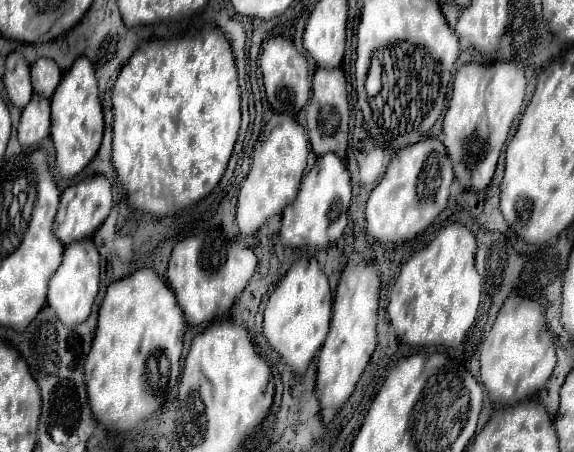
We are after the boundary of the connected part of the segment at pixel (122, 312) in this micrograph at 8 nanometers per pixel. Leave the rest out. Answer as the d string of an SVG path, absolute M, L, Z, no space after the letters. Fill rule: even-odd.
M138 268L130 276L124 276L106 288L106 296L100 306L96 336L86 358L88 400L100 424L114 432L130 432L142 420L156 414L152 412L152 354L182 354L182 336L186 326L188 324L184 324L184 314L176 304L174 292L152 268Z

